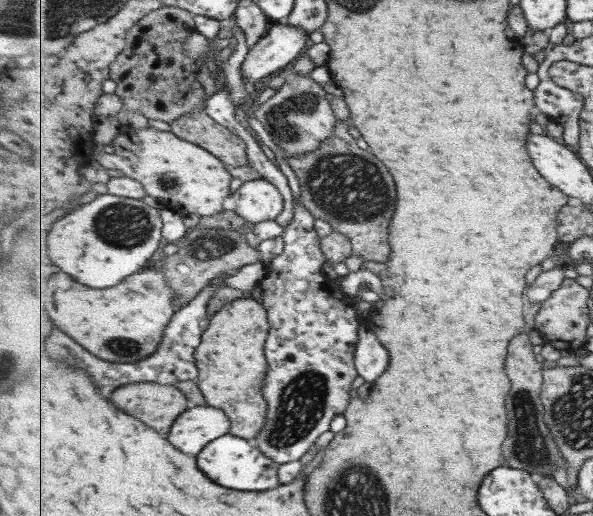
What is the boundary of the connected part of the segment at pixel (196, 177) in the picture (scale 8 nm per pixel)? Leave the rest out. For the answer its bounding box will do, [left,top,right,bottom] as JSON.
[92,126,235,216]

